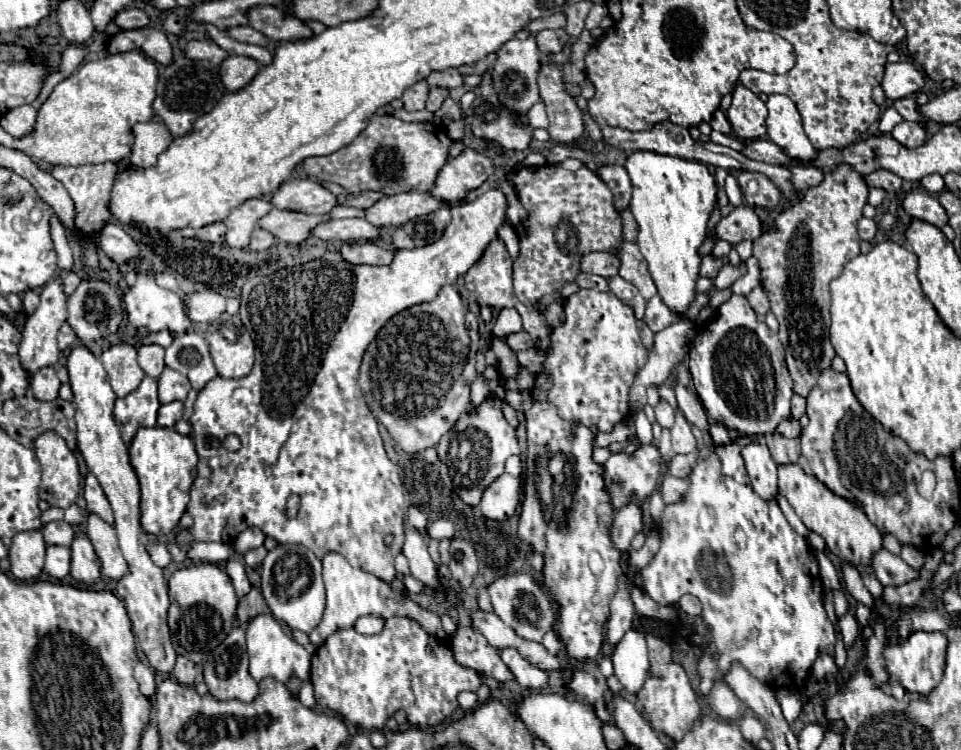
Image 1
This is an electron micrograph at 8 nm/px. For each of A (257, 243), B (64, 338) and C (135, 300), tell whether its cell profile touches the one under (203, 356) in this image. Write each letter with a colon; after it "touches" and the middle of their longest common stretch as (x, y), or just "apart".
A: apart
B: apart
C: touches (183, 333)

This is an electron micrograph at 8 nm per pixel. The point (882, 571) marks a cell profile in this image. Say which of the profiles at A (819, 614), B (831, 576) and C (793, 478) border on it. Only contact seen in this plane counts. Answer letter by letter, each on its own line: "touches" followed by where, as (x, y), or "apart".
A: apart
B: apart
C: touches (873, 555)

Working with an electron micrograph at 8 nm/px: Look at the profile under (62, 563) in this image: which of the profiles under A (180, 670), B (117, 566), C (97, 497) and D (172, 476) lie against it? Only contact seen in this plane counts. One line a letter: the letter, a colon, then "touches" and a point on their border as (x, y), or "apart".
A: apart
B: apart
C: apart
D: apart

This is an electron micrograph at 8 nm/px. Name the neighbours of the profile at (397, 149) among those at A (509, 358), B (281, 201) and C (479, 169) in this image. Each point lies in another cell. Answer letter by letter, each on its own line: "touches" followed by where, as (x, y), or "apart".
A: apart
B: touches (311, 178)
C: touches (437, 175)

